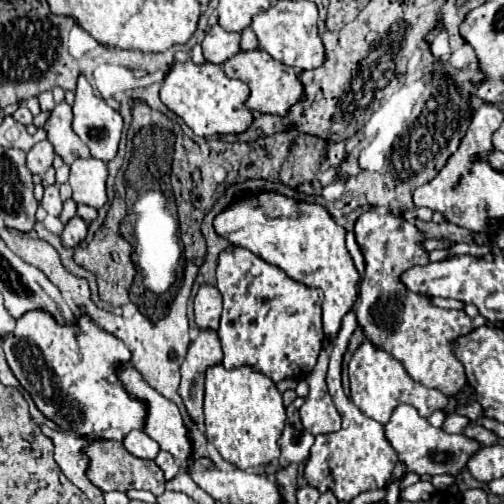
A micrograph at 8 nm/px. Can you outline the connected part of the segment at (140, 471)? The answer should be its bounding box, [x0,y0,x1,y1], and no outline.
[82,439,164,497]

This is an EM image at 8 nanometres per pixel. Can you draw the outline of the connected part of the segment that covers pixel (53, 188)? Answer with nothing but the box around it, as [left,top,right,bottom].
[40,185,62,217]

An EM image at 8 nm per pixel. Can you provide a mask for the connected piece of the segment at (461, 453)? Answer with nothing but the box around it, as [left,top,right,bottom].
[386,405,480,475]

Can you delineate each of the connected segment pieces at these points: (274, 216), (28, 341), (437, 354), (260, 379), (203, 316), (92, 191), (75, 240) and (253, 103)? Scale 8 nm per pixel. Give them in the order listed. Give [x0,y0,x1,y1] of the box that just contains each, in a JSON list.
[[214,191,358,337],[4,311,148,437],[354,211,472,397],[204,365,286,469],[194,285,222,329],[70,157,108,209],[60,217,88,247],[222,49,302,115]]

